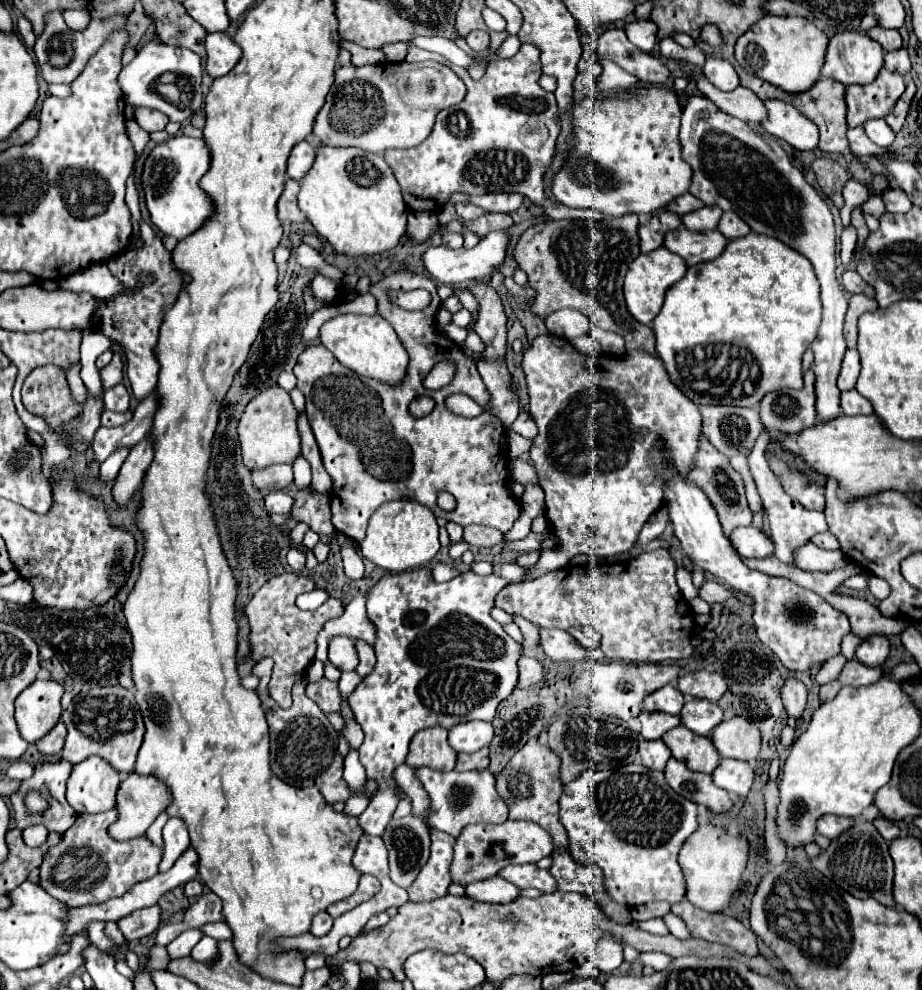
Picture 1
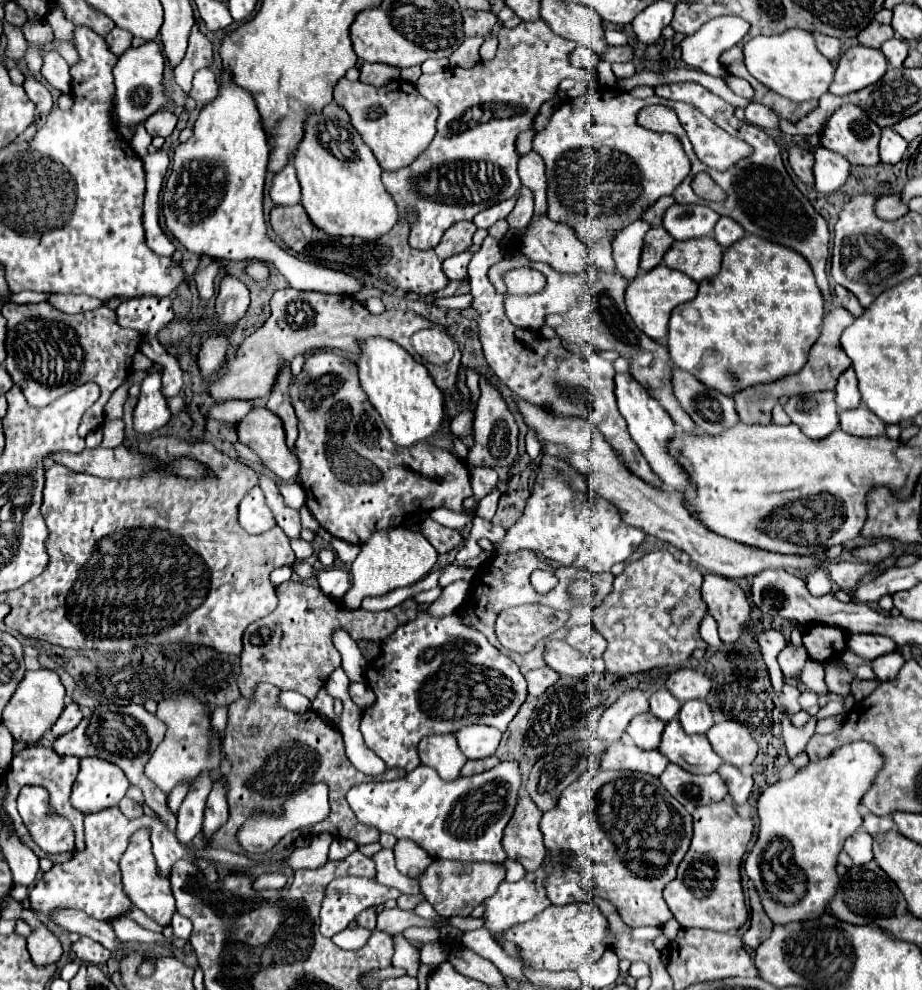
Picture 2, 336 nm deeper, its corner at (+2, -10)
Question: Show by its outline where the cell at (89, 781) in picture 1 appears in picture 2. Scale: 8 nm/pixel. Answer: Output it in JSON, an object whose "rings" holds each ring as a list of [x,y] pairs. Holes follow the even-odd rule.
{"rings":[[[83,758],[73,784],[71,804],[83,814],[107,810],[121,802],[127,788],[129,780],[121,768],[101,762],[101,758]]]}

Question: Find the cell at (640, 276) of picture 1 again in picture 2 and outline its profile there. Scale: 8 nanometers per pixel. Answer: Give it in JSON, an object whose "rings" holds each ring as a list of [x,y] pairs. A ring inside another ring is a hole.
{"rings":[[[661,264],[645,274],[637,274],[637,278],[629,282],[629,286],[625,290],[625,306],[627,306],[629,316],[633,318],[633,322],[637,324],[637,328],[641,332],[649,334],[649,338],[653,338],[653,340],[661,340],[667,334],[667,322],[669,322],[671,310],[675,306],[695,298],[695,294],[697,294],[695,280],[691,280],[683,272],[677,272],[677,270]]]}

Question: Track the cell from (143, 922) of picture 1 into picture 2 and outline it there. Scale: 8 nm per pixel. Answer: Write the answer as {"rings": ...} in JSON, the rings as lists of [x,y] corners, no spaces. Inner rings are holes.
{"rings":[[[83,936],[79,942],[73,944],[73,952],[79,956],[81,962],[89,962],[95,966],[101,966],[103,962],[107,962],[111,958],[107,948],[103,948],[99,942],[95,942],[87,936]]]}

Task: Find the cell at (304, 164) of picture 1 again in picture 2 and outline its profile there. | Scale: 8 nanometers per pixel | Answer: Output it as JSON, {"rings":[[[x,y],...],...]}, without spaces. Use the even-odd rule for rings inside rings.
{"rings":[[[287,164],[279,174],[275,174],[271,186],[271,200],[273,204],[281,206],[297,204],[301,200],[301,186],[297,182],[297,172],[291,164]]]}

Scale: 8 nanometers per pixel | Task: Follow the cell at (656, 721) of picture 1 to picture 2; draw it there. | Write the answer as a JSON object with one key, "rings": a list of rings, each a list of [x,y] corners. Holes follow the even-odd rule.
{"rings":[[[645,712],[645,714],[635,716],[635,718],[629,722],[627,734],[631,736],[631,740],[633,740],[641,750],[655,750],[655,748],[659,748],[663,728],[665,728],[665,722],[661,722],[659,718],[653,718],[653,714]]]}

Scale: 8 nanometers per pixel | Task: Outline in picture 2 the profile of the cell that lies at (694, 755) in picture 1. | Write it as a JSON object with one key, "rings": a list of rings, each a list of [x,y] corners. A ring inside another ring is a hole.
{"rings":[[[677,718],[667,722],[659,752],[667,756],[669,762],[689,770],[691,774],[713,774],[723,762],[713,752],[707,736],[685,734]]]}

